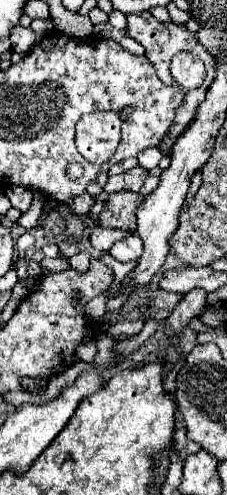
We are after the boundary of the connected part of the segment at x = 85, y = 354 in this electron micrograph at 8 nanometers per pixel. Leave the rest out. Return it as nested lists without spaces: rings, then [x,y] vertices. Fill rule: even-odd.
[[[90,342],[80,344],[76,352],[81,361],[92,362],[94,360],[95,354],[97,353],[97,348],[93,342]]]

